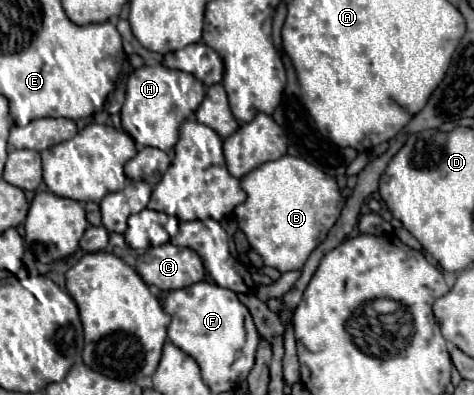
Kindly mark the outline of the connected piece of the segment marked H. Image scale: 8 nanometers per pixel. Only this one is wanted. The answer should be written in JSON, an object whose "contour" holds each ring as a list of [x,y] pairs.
{"contour":[[[162,65],[136,69],[128,77],[126,85],[126,101],[122,105],[122,127],[138,145],[156,147],[162,151],[170,151],[178,141],[180,125],[192,115],[188,105],[188,95],[184,95],[178,87],[178,73],[174,69],[166,69]]]}

